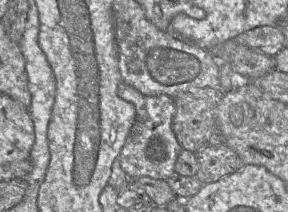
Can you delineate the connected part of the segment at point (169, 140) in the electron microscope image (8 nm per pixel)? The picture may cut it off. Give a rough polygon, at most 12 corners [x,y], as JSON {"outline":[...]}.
{"outline":[[122,82],[135,121],[118,156],[129,179],[168,180],[183,149],[174,98]]}

